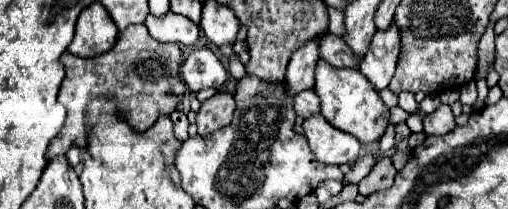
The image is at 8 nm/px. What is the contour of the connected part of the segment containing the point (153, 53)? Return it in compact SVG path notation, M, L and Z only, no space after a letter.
M145 24L129 26L125 32L121 32L121 42L117 42L109 52L101 56L81 58L73 56L71 52L63 52L61 64L67 72L57 100L67 108L67 120L47 148L47 160L69 152L73 146L79 148L79 152L85 152L87 106L97 98L113 100L117 106L117 116L123 118L135 132L145 132L161 114L171 114L185 92L185 84L179 76L181 60L181 48L177 44L163 44L153 40Z

